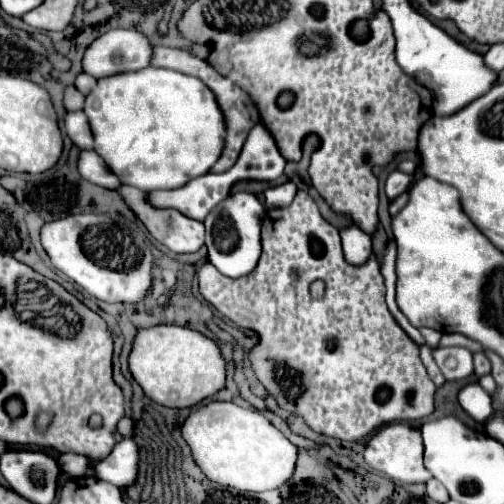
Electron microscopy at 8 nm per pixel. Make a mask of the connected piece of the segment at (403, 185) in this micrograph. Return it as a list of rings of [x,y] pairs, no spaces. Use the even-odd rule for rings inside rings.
[[[398,170],[391,172],[389,177],[387,177],[387,183],[385,183],[387,197],[389,199],[395,199],[397,195],[401,195],[407,189],[409,183],[411,183],[411,175],[407,175],[407,173]]]

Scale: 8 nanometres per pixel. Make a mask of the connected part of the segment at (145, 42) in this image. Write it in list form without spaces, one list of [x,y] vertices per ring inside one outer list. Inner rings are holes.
[[[113,29],[95,39],[83,57],[83,71],[101,79],[151,65],[153,47],[147,35],[133,29]]]

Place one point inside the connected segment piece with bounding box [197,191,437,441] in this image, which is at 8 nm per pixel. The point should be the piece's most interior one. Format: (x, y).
(341, 362)

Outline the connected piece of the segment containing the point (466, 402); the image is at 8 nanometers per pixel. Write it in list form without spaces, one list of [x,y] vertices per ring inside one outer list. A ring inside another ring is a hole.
[[[469,383],[459,391],[459,405],[473,421],[481,425],[493,415],[491,397],[479,383]]]

